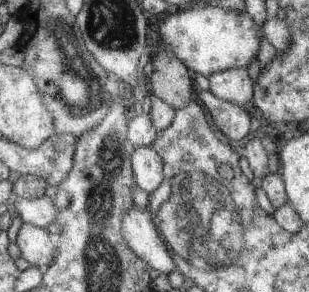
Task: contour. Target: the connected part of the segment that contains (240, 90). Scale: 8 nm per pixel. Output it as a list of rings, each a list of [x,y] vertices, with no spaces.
[[[228,69],[215,72],[206,77],[208,92],[213,97],[239,106],[250,106],[253,83],[246,69]]]

